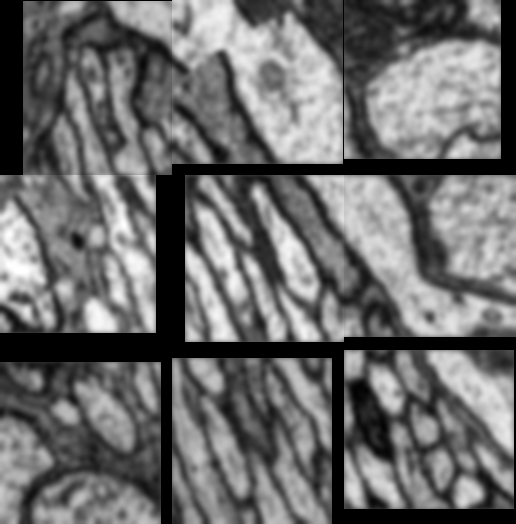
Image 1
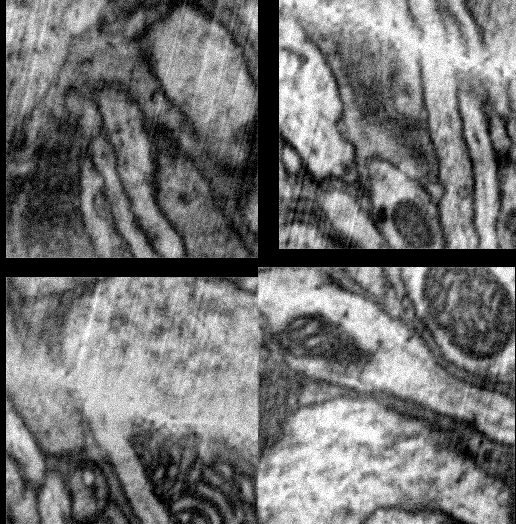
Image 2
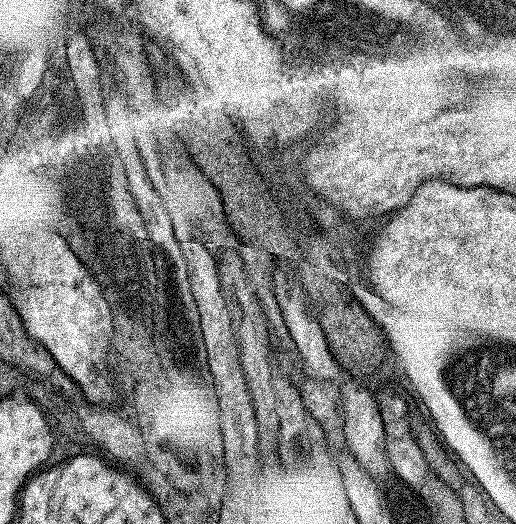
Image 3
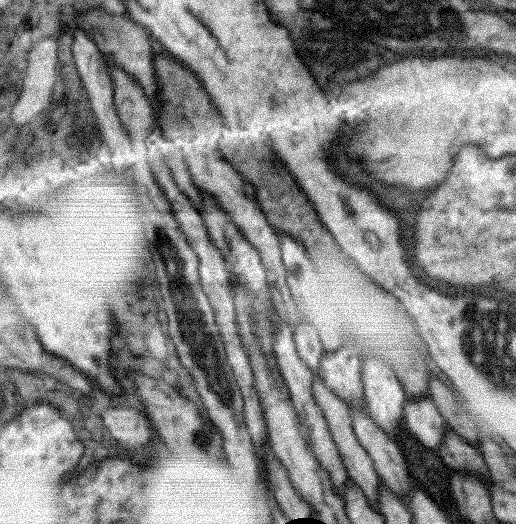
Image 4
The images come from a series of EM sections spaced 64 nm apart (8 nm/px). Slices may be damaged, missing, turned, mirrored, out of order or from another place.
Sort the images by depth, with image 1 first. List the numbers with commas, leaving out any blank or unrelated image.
1, 4, 3, 2

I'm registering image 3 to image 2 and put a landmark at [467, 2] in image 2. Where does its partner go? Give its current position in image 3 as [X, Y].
[232, 225]

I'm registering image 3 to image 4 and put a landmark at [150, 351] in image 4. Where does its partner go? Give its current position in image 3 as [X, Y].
[133, 353]

